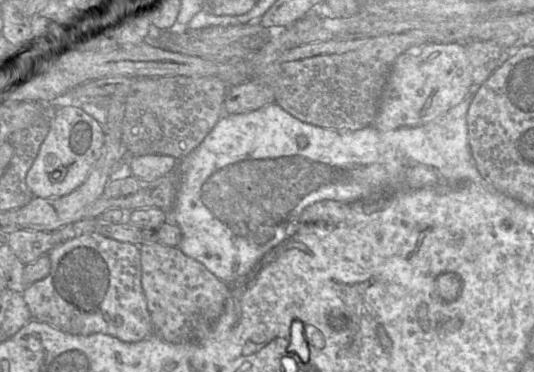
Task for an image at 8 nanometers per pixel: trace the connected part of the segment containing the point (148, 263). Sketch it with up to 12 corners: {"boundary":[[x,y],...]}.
{"boundary":[[138,247],[153,334],[204,341],[229,285],[178,247]]}

